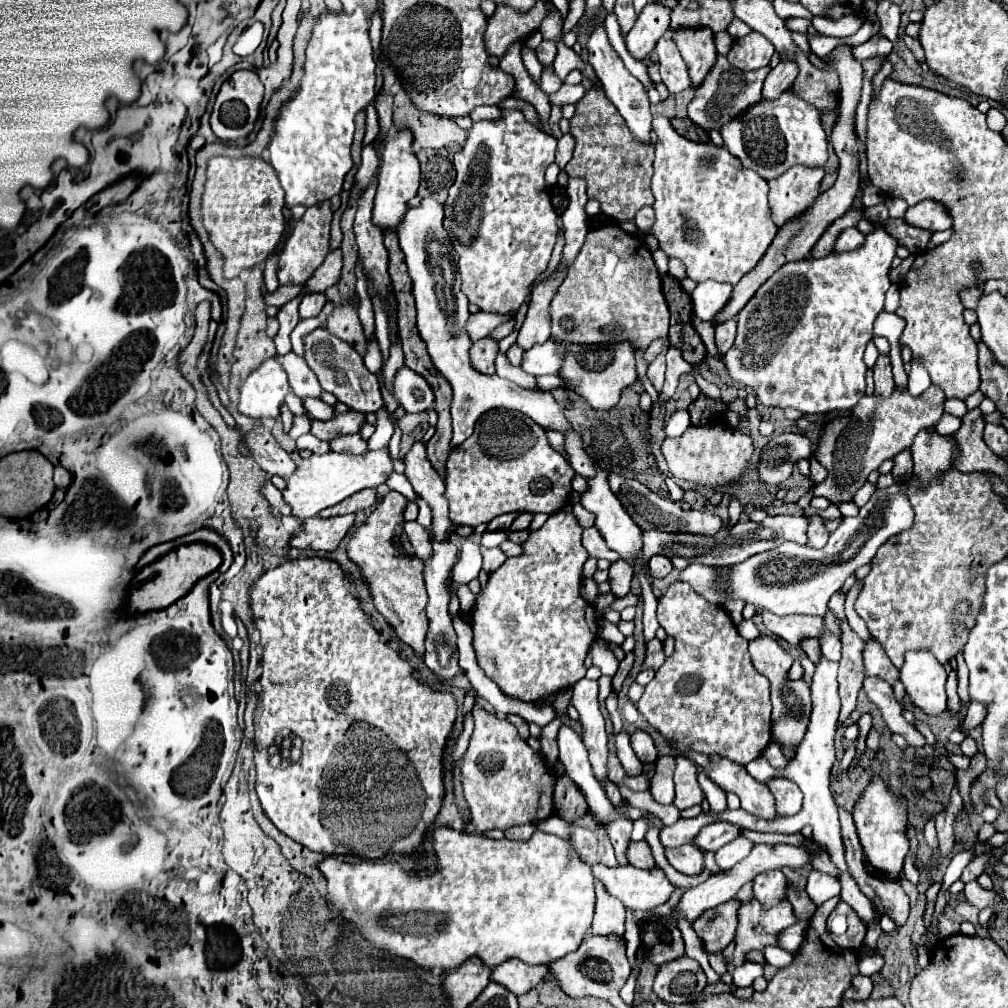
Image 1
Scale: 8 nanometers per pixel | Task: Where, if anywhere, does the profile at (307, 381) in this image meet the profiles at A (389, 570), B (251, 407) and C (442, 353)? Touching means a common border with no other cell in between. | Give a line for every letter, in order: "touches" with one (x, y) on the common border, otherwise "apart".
A: apart
B: touches (286, 374)
C: apart

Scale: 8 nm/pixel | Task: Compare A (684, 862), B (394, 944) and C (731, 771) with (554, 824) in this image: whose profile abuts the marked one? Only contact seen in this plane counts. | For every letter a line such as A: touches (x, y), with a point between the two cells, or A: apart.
A: apart
B: touches (568, 843)
C: apart

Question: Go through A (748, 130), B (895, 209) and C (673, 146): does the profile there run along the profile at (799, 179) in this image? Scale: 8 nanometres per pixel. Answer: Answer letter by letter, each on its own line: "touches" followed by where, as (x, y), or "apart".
A: touches (792, 166)
B: apart
C: touches (769, 207)

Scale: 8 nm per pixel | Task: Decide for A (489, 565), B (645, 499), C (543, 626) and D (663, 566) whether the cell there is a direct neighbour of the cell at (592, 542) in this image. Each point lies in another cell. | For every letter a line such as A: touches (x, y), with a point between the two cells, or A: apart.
A: apart
B: apart
C: touches (582, 544)
D: apart

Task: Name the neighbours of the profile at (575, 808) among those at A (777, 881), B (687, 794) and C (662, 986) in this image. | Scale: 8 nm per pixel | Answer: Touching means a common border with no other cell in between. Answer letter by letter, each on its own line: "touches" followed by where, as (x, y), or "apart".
A: apart
B: apart
C: apart

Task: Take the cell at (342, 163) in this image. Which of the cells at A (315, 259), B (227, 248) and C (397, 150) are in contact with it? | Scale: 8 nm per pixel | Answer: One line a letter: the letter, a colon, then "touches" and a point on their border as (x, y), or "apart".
A: touches (318, 202)
B: touches (277, 178)
C: apart

